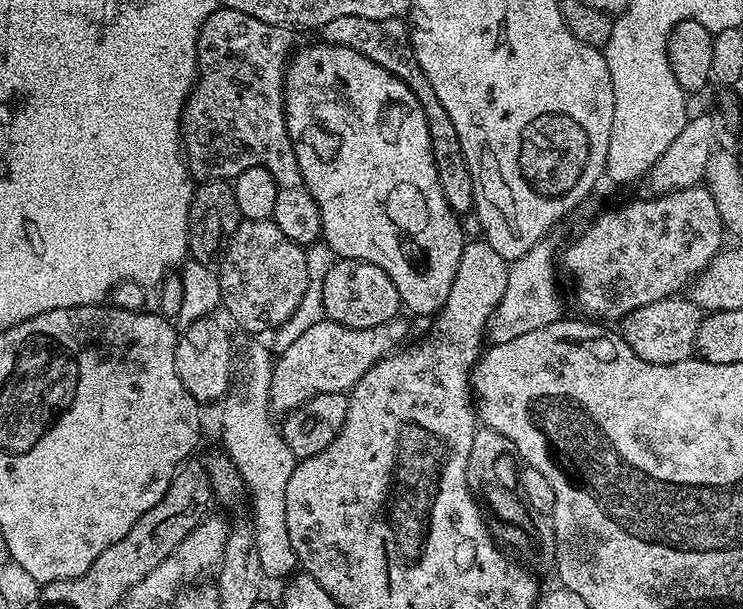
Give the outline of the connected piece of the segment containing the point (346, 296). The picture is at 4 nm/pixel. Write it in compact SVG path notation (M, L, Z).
M337 259L322 282L322 302L327 319L351 328L382 326L382 322L397 319L401 311L400 295L392 279L378 266L361 260Z

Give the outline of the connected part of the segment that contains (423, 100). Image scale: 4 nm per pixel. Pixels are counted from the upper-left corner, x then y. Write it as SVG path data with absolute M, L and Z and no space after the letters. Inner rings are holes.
M347 16L346 18L334 18L334 22L325 24L322 35L327 43L344 44L348 48L358 50L358 54L378 62L378 66L390 70L390 74L394 74L399 80L406 82L406 86L410 86L410 90L418 98L428 119L432 153L436 155L436 169L440 175L442 192L446 194L446 200L453 212L471 213L476 206L476 183L466 166L466 158L462 154L462 142L458 142L458 130L454 130L454 122L450 122L450 114L446 114L446 106L438 102L438 94L434 94L434 86L430 86L430 78L426 78L422 66L418 66L418 58L412 49L409 25L400 18L371 20Z

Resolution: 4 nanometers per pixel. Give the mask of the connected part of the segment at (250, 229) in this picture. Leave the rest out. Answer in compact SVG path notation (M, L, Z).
M241 219L238 230L234 230L234 238L230 238L228 249L218 261L218 275L220 279L221 298L223 311L228 311L228 316L241 328L244 332L268 332L281 328L290 318L290 314L294 314L294 310L298 306L298 302L302 302L302 294L306 294L306 286L308 285L308 271L306 270L306 251L301 245L295 244L290 238L286 238L286 234L282 234L282 230L278 230L275 219L270 220L245 220Z

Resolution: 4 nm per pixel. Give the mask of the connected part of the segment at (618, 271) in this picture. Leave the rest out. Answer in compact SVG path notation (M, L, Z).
M697 186L695 188L683 188L673 192L662 192L659 194L648 194L645 200L628 200L625 204L620 204L617 208L612 208L609 212L604 212L568 249L562 252L562 268L569 272L576 279L576 300L580 303L580 308L585 317L596 322L612 322L608 320L623 321L635 308L650 306L650 302L667 300L677 294L683 293L695 281L696 277L704 271L704 267L722 251L725 247L726 229L722 218L719 216L718 207L715 206L714 198L708 192L707 187Z

